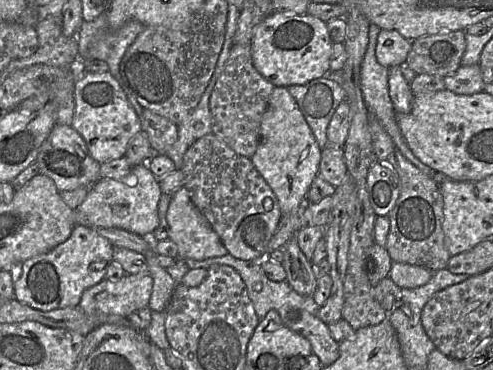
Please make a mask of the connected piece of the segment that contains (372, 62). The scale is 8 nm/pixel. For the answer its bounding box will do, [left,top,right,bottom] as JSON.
[360,24,437,178]

